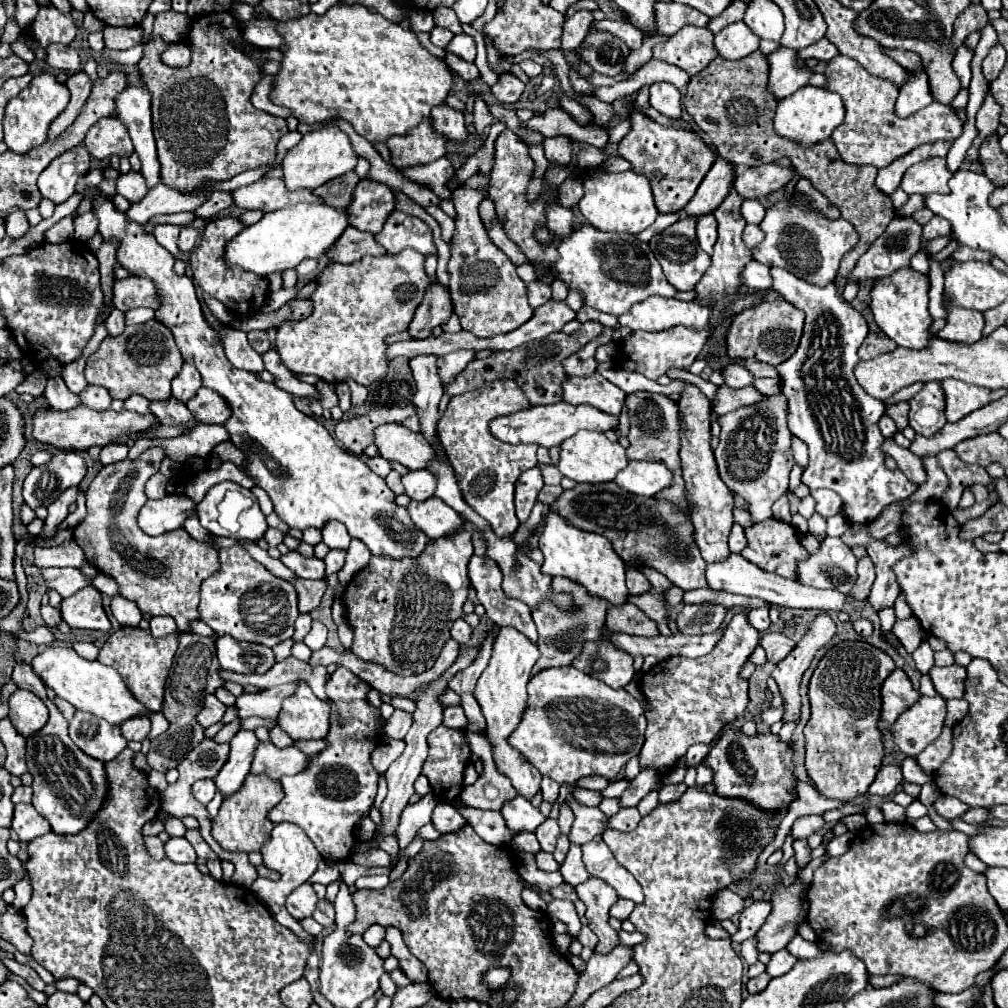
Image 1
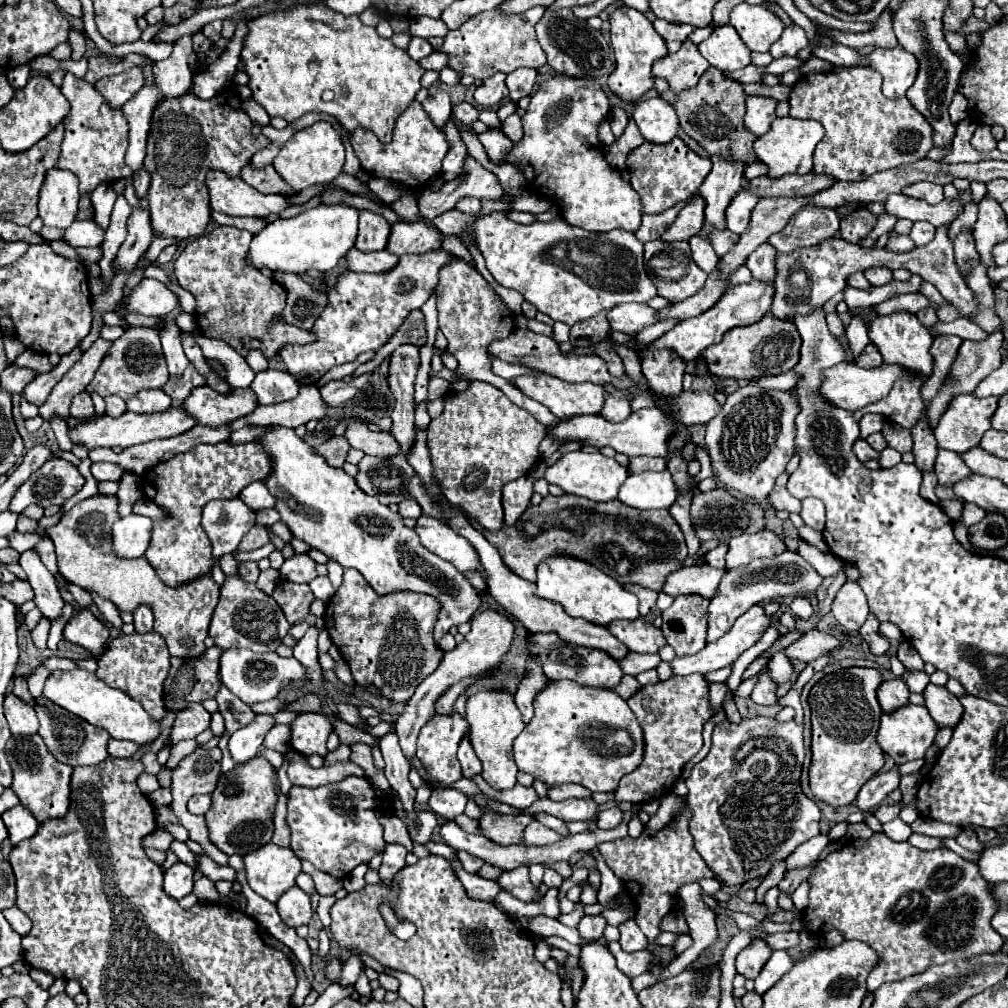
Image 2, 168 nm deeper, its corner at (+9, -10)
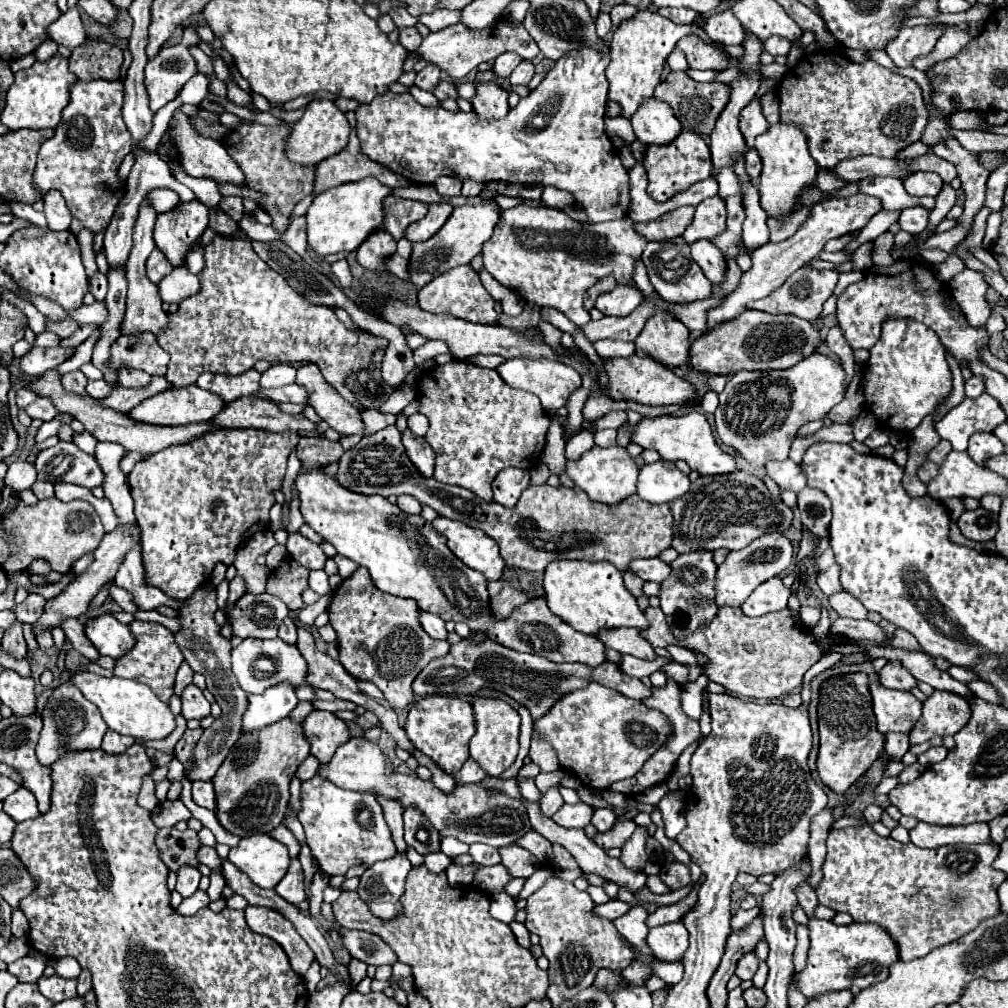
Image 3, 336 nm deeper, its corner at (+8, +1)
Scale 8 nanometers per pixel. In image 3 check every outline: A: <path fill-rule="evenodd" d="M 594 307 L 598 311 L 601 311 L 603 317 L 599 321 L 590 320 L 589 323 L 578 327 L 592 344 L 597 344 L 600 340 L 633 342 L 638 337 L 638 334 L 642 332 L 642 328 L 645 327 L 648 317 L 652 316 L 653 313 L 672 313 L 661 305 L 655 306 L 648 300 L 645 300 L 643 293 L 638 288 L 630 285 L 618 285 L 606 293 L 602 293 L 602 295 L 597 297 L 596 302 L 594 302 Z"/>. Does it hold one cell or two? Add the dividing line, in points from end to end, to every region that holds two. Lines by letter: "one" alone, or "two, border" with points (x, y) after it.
A: two, border (644, 299), (628, 315), (603, 316)

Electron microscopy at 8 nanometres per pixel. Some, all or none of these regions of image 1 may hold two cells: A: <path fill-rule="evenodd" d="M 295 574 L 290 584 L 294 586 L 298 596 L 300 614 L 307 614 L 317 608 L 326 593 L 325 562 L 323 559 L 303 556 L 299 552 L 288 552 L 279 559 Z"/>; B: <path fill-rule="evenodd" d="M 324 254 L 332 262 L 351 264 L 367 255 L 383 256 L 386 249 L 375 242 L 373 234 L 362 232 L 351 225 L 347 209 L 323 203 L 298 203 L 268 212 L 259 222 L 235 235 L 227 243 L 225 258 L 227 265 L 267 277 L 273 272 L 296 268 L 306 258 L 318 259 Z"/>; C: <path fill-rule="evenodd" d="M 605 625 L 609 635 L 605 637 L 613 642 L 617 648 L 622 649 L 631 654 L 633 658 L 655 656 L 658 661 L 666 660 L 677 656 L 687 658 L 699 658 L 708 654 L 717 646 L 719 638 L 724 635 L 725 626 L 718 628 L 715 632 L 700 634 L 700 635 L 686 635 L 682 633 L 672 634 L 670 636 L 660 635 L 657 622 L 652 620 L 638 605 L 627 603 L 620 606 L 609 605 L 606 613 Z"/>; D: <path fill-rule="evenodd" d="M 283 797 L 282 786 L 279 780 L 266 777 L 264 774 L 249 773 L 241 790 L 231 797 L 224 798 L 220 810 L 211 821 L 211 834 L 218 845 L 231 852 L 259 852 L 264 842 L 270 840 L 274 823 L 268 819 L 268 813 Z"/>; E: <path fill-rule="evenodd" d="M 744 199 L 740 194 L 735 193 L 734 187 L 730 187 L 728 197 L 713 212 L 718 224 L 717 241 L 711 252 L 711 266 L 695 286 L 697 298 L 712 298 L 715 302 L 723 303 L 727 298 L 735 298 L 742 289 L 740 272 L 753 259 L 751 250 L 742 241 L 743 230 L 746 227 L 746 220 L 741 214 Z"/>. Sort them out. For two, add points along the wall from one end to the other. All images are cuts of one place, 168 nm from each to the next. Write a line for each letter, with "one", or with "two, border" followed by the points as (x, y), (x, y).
A: two, border (295, 577), (309, 578), (323, 579)
B: two, border (350, 224), (325, 252), (325, 255)
C: two, border (611, 633), (622, 632), (641, 636), (659, 635)
D: one
E: one

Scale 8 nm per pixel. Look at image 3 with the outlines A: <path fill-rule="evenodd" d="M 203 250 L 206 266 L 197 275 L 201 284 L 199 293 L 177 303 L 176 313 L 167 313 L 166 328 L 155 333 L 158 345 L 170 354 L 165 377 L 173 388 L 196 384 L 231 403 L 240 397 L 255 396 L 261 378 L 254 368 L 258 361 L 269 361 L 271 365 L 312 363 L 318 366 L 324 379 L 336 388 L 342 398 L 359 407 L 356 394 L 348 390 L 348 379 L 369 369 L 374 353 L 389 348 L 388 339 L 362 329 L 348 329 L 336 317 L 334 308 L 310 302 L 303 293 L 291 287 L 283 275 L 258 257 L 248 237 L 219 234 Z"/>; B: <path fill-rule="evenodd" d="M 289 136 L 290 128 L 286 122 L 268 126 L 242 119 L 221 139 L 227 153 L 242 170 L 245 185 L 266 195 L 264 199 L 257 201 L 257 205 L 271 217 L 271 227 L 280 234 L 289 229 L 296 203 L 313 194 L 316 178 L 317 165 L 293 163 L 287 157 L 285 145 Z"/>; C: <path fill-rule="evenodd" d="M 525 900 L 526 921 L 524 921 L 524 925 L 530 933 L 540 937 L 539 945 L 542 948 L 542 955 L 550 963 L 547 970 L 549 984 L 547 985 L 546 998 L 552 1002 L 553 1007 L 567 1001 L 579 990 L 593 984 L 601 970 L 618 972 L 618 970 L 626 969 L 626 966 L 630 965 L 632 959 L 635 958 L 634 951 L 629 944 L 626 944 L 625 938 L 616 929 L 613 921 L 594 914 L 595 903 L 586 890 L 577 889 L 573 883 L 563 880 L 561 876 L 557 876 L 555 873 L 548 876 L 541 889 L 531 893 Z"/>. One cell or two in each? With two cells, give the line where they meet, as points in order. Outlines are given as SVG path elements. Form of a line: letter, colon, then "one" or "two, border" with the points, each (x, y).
A: two, border (253, 368), (248, 368), (235, 374), (206, 371), (195, 383)
B: one
C: one

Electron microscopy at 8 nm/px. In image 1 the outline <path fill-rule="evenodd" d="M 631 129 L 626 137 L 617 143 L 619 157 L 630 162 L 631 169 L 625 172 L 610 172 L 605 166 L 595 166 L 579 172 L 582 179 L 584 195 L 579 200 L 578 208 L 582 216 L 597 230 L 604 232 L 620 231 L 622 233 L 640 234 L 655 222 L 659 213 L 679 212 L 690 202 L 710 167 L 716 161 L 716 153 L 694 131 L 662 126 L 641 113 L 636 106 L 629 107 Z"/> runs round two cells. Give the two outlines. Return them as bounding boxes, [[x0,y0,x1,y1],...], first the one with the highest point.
[[617,106,716,213],[577,165,659,235]]

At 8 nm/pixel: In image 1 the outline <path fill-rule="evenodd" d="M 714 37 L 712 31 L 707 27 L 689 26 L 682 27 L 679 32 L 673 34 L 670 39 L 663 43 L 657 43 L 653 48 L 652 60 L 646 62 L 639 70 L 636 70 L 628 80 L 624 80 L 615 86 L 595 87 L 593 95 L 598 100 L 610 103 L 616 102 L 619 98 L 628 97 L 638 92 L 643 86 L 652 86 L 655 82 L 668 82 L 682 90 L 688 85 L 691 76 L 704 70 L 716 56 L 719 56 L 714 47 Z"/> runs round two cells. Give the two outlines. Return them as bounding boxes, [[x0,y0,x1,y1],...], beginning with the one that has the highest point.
[[653,27,719,77],[593,58,690,103]]

